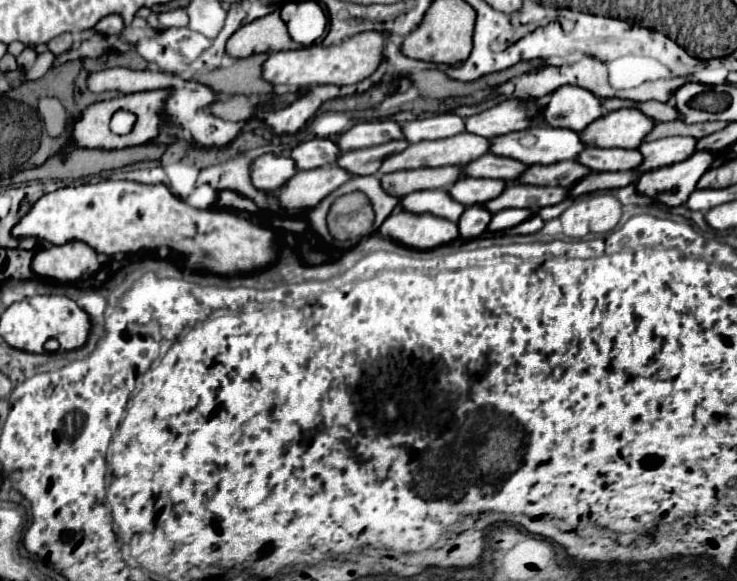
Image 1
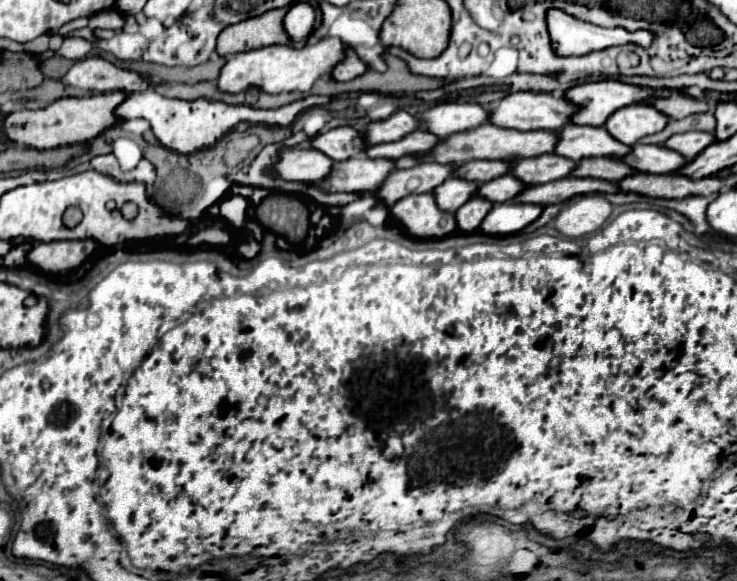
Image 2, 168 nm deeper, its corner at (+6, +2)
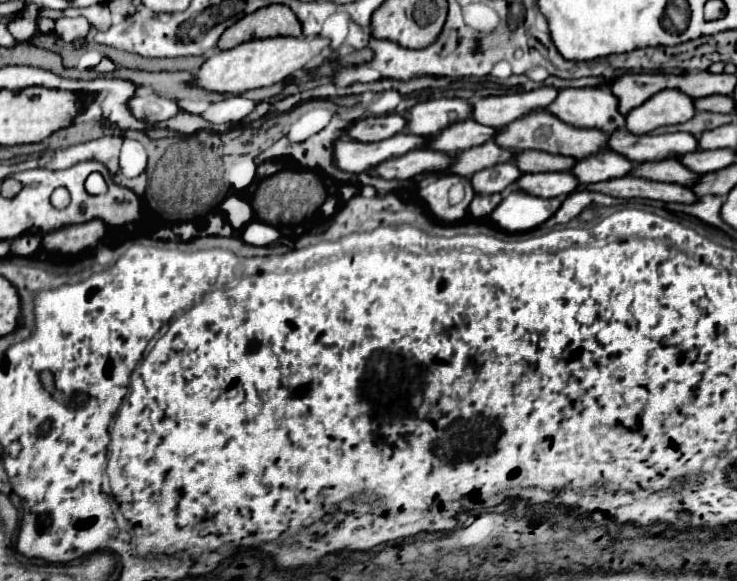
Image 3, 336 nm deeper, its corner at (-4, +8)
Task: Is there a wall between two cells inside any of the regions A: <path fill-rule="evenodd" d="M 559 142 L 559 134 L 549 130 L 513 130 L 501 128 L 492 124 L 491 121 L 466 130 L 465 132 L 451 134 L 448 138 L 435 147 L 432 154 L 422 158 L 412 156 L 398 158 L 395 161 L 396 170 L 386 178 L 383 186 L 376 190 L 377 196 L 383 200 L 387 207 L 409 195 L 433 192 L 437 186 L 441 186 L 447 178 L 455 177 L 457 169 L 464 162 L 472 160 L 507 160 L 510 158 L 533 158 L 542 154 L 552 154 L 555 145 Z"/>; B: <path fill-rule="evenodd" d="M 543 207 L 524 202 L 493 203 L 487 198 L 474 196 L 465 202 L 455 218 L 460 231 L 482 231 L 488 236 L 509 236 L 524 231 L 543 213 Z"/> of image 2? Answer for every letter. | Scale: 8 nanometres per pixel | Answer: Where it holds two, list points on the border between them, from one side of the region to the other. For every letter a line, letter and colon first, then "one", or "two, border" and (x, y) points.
A: two, border (460, 164), (455, 161), (421, 161), (409, 167), (396, 169)
B: two, border (494, 203), (484, 216), (479, 229)

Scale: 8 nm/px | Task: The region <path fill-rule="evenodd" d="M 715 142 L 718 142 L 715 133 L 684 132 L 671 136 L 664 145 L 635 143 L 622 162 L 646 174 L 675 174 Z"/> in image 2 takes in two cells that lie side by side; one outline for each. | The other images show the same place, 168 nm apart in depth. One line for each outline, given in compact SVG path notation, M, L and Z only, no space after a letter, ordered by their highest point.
M690 131L671 136L664 145L687 159L693 159L715 142L718 142L715 133Z
M635 143L631 153L627 154L622 162L629 164L638 172L656 175L675 174L691 162L691 159L678 154L665 145L644 145Z

